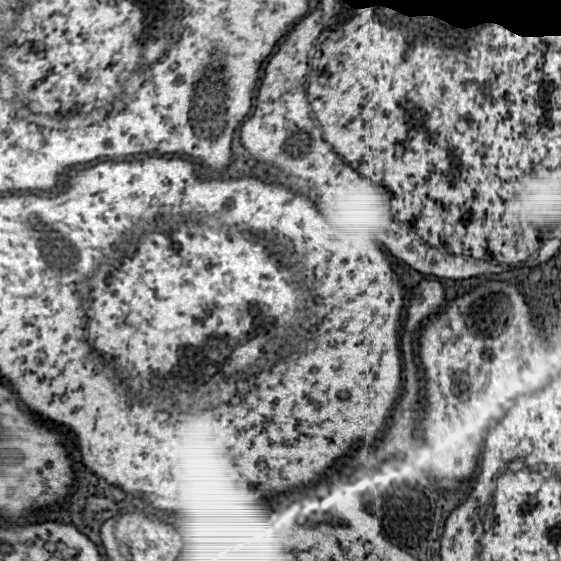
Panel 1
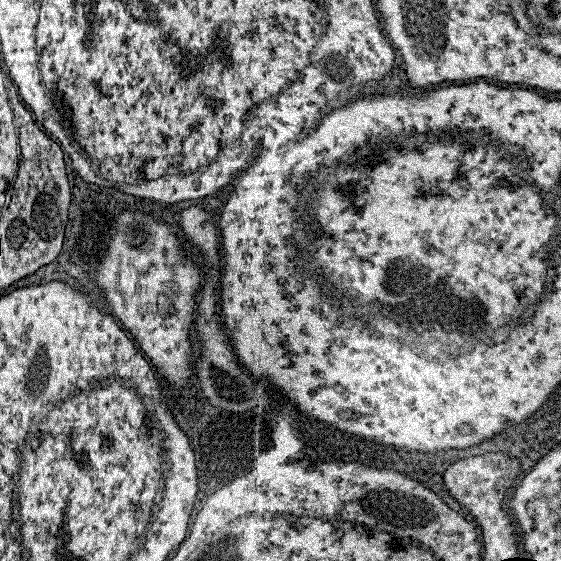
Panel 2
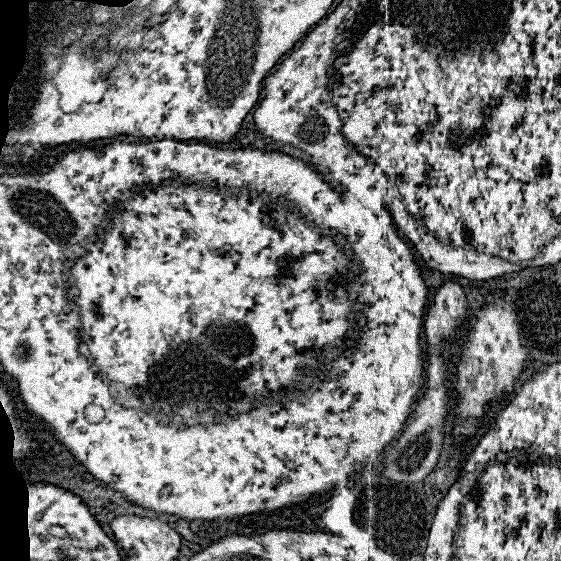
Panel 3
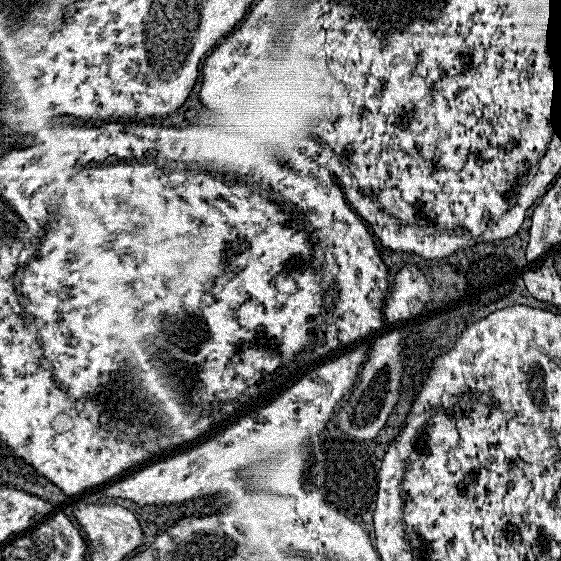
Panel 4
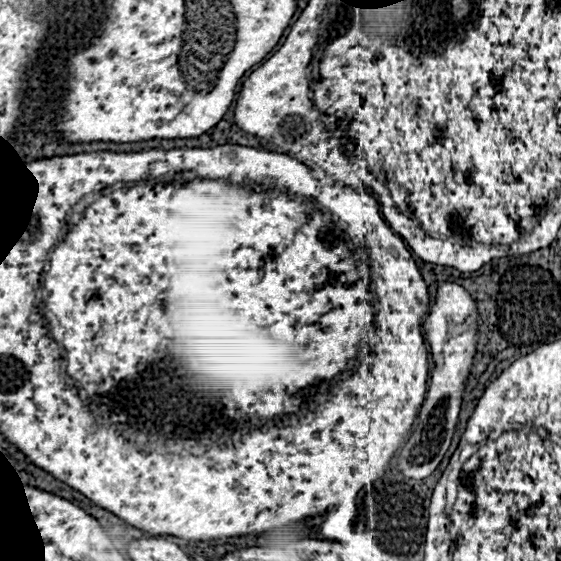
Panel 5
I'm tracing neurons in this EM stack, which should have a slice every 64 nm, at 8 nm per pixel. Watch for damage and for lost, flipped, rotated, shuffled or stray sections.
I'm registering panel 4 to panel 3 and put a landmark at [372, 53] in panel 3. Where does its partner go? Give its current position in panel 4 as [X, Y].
[312, 28]

